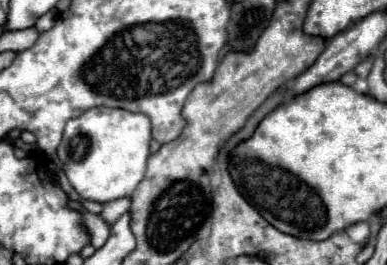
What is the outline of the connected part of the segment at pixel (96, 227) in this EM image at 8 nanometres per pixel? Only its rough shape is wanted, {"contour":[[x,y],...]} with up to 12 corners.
{"contour":[[83,209],[83,217],[91,231],[91,245],[103,247],[109,237],[109,223],[99,215]]}

